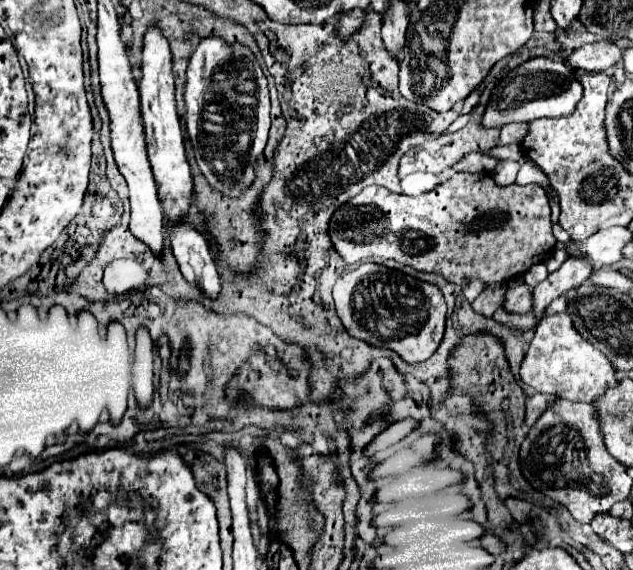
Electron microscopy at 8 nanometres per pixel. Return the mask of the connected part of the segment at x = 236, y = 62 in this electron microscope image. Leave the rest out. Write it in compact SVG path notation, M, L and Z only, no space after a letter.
M218 37L202 39L196 47L190 65L186 69L186 129L194 147L196 163L206 177L206 181L222 191L224 195L236 197L244 189L248 189L254 181L254 163L256 157L264 151L268 129L270 129L270 97L268 97L268 81L256 63L250 49L244 45L228 45Z

